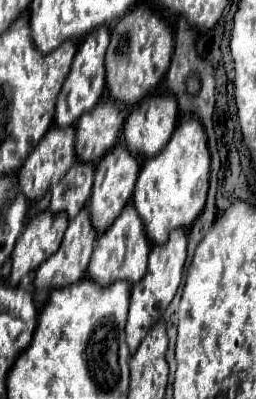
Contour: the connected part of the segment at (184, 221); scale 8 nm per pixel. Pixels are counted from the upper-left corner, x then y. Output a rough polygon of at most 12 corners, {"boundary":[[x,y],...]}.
{"boundary":[[181,119],[145,161],[133,205],[151,243],[205,207],[203,125]]}

